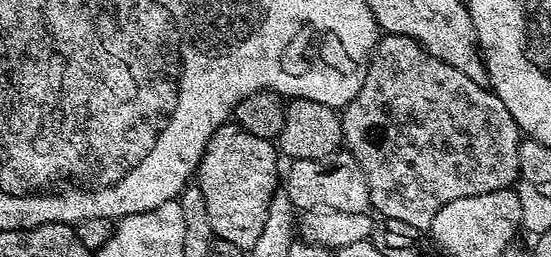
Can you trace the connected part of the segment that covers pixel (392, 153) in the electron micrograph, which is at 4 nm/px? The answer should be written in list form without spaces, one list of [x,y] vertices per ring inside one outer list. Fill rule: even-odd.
[[[384,34],[376,43],[371,52],[371,60],[365,73],[365,81],[361,85],[361,93],[353,97],[347,106],[342,108],[343,141],[346,150],[359,162],[365,173],[365,181],[369,185],[369,197],[371,207],[379,210],[378,213],[384,219],[393,221],[405,221],[405,225],[413,225],[420,233],[426,232],[433,225],[433,219],[441,212],[443,206],[458,198],[474,197],[478,194],[492,193],[494,190],[514,188],[519,174],[519,144],[521,132],[518,125],[513,121],[509,109],[505,109],[505,101],[495,96],[495,92],[477,85],[477,81],[469,81],[461,69],[453,69],[453,65],[445,65],[445,61],[437,61],[433,53],[429,53],[420,43],[413,41],[404,35]]]

